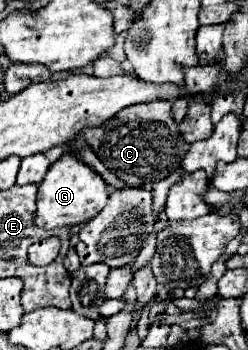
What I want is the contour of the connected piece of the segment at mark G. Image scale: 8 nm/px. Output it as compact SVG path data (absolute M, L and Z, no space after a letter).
M66 151L58 161L54 161L48 167L48 173L38 185L38 201L36 201L38 209L36 209L34 223L42 229L56 229L62 225L86 223L102 211L108 195L110 191L106 181L90 165L86 165L76 153Z

